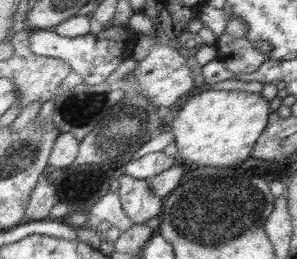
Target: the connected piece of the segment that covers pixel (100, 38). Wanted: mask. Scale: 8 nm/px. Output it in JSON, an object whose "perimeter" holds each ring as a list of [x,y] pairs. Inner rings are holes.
{"perimeter":[[[110,19],[108,25],[96,35],[86,33],[76,37],[59,36],[52,29],[28,30],[26,43],[30,45],[30,51],[34,55],[56,58],[64,61],[70,70],[80,75],[82,84],[88,86],[99,85],[116,69],[116,66],[128,57],[129,49],[138,39],[139,33],[135,33],[127,24],[120,24],[115,19]]]}

